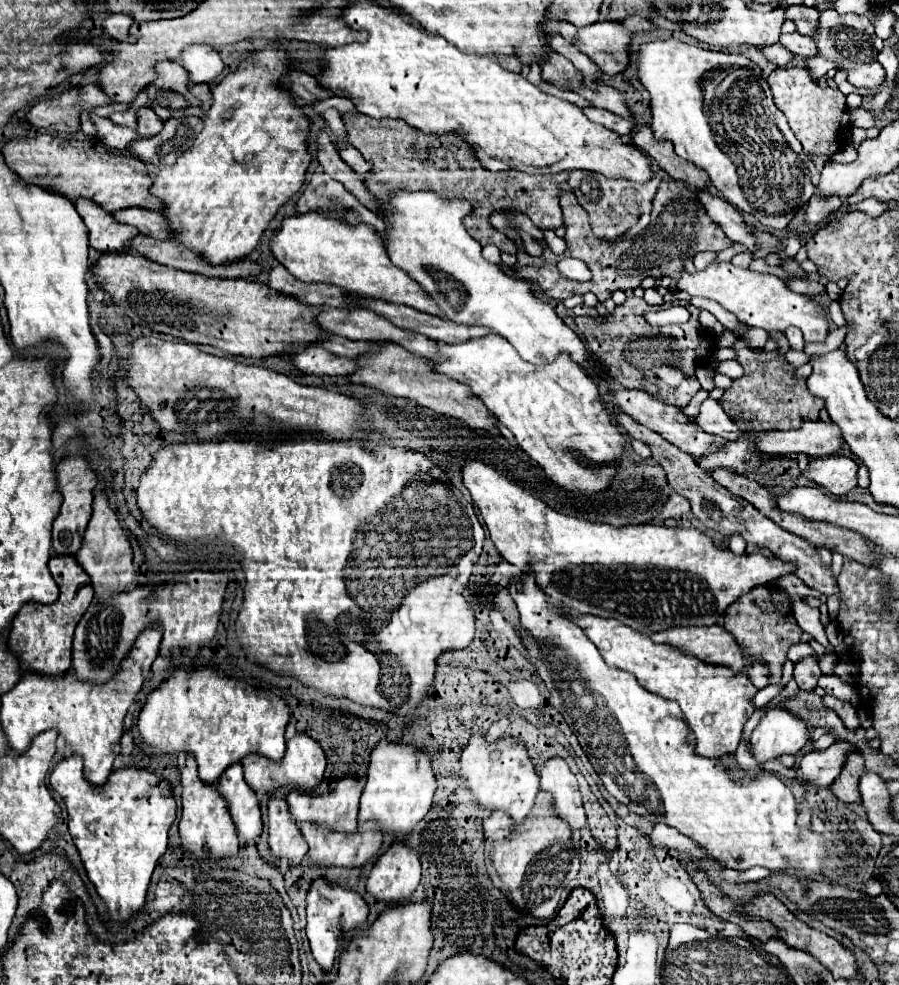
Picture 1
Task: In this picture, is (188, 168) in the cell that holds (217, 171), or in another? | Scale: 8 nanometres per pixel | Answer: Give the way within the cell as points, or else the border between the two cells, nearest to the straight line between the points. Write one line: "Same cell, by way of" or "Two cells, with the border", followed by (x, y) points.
Same cell, by way of (202, 168)

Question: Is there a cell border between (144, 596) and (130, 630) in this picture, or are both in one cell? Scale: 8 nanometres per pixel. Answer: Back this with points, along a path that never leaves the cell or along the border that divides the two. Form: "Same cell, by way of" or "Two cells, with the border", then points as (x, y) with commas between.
Same cell, by way of (133, 609)

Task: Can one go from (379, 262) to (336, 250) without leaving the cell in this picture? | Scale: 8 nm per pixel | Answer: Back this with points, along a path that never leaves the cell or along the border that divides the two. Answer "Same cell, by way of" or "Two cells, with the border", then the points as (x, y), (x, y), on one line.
Same cell, by way of (358, 250)

